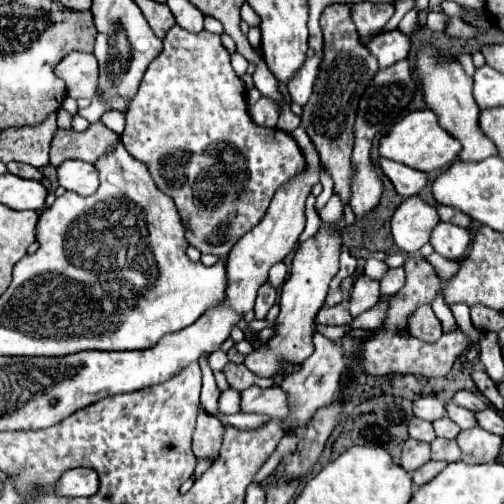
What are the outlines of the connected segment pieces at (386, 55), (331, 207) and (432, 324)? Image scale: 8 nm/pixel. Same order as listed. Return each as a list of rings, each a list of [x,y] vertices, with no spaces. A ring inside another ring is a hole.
[[[394,29],[394,31],[386,31],[380,33],[378,37],[374,37],[368,43],[368,49],[372,51],[372,55],[378,59],[380,67],[390,67],[400,59],[408,57],[410,51],[410,37],[404,35],[402,31]]]
[[[333,193],[325,207],[319,212],[319,217],[324,222],[334,225],[334,223],[339,223],[344,218],[343,211],[344,205],[340,197]]]
[[[426,303],[426,305],[416,307],[416,309],[410,313],[408,331],[410,331],[416,339],[422,339],[422,341],[426,341],[426,343],[432,343],[432,341],[436,341],[436,339],[442,335],[442,325],[440,325],[438,317],[434,315],[432,307]]]

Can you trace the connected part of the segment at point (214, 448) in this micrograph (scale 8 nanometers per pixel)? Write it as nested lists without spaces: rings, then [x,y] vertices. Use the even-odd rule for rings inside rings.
[[[200,413],[192,439],[192,451],[196,459],[208,459],[210,463],[214,463],[220,453],[222,435],[224,435],[224,425],[212,415]]]

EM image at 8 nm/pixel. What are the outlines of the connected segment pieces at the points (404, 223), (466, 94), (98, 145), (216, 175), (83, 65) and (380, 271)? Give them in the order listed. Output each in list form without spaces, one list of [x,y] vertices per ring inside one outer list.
[[[412,195],[398,205],[390,223],[396,245],[404,253],[412,255],[428,243],[432,229],[440,223],[440,217],[434,205],[420,199],[420,195]]]
[[[424,47],[418,53],[416,75],[424,85],[424,99],[428,107],[438,115],[440,125],[462,143],[460,161],[482,161],[498,153],[496,145],[482,133],[478,125],[480,109],[472,97],[472,77],[468,77],[458,61],[448,61],[436,49]]]
[[[92,123],[84,133],[58,129],[52,140],[50,163],[60,167],[66,159],[80,159],[86,163],[96,163],[102,155],[108,155],[118,145],[120,135],[110,131],[104,123]]]
[[[174,25],[168,35],[164,37],[164,51],[148,65],[148,68],[143,76],[143,79],[138,87],[138,92],[132,99],[130,106],[126,112],[126,129],[122,133],[122,143],[126,147],[126,151],[146,163],[152,179],[156,181],[156,187],[170,195],[176,203],[176,209],[180,213],[180,219],[186,227],[186,241],[188,245],[196,247],[200,253],[212,253],[220,259],[224,259],[232,245],[244,235],[248,233],[254,225],[260,223],[260,219],[264,217],[272,197],[274,197],[274,191],[286,183],[288,179],[292,179],[294,175],[298,175],[300,171],[304,171],[304,157],[302,157],[302,151],[298,147],[298,143],[286,133],[286,131],[280,131],[280,129],[268,129],[268,127],[258,127],[250,115],[248,115],[248,101],[246,101],[246,89],[244,89],[244,83],[242,79],[234,73],[232,65],[230,65],[230,53],[226,51],[226,47],[222,45],[220,41],[220,35],[214,35],[214,33],[208,33],[208,31],[200,31],[200,33],[192,33],[192,31],[186,31],[178,25]]]
[[[74,51],[56,65],[56,75],[64,79],[66,91],[74,99],[92,99],[98,91],[98,61],[92,53]]]
[[[374,257],[368,259],[368,275],[374,277],[376,281],[380,281],[386,275],[386,271],[388,271],[388,265],[384,261],[378,261]]]

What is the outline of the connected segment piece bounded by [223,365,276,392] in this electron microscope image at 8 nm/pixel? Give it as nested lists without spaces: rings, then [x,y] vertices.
[[[226,365],[223,373],[230,387],[239,392],[252,385],[258,385],[262,389],[276,385],[272,378],[260,378],[249,371],[244,365]]]

